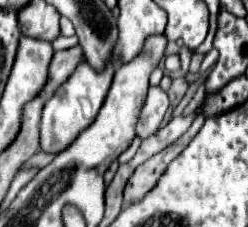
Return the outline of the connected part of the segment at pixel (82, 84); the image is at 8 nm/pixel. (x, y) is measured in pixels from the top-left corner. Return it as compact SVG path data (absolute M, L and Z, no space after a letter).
M85 60L77 64L75 72L67 78L67 82L63 82L57 88L57 92L47 100L47 106L43 108L43 118L41 118L41 150L43 152L59 152L67 148L95 120L109 92L113 72L115 72L113 64L107 64L101 72L93 70Z

